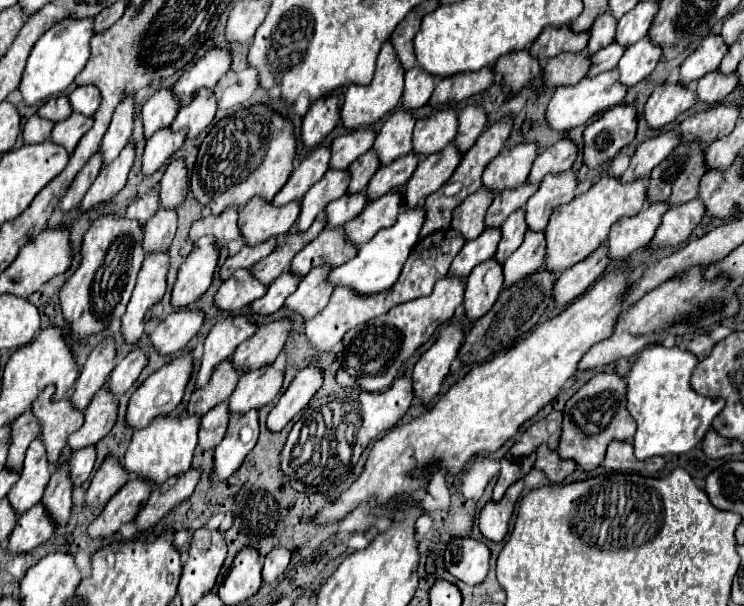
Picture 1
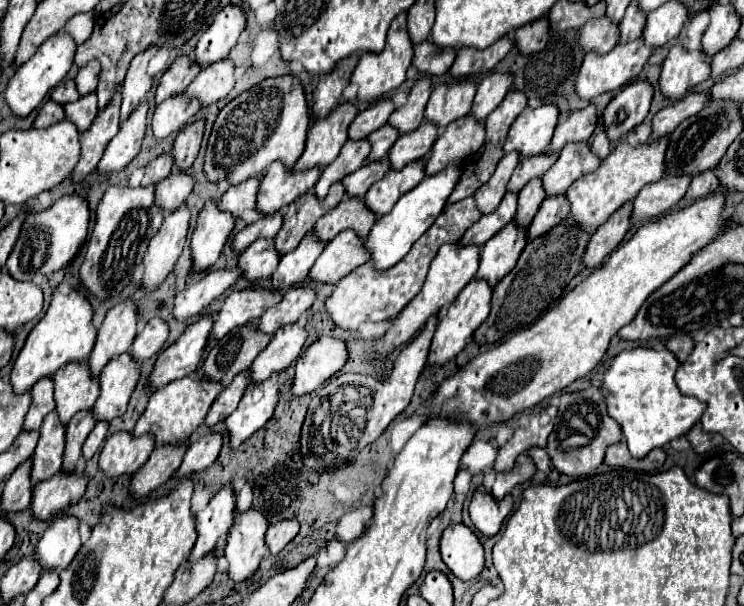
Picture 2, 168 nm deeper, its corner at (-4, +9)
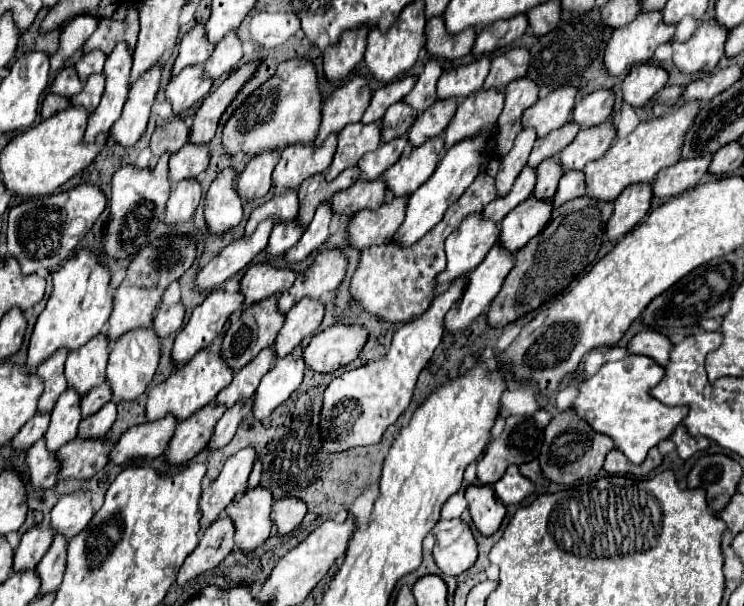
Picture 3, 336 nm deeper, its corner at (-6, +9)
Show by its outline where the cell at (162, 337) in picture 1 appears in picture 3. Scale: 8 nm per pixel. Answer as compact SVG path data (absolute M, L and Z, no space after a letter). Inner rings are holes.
M274 219L262 221L256 231L250 237L240 237L234 239L230 245L226 245L212 261L200 269L196 275L196 285L200 291L210 291L220 287L226 279L236 275L240 269L244 269L252 259L266 249L270 231L274 227Z

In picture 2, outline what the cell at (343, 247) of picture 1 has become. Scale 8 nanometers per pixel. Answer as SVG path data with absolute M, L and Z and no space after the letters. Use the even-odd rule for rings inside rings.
M344 197L342 203L336 209L332 209L330 213L326 213L324 217L318 219L318 223L314 225L312 235L318 241L328 243L340 231L352 229L352 231L356 231L356 235L366 239L370 229L372 229L372 225L374 225L374 221L376 221L376 217L372 215L372 211L368 211L364 207L364 199Z

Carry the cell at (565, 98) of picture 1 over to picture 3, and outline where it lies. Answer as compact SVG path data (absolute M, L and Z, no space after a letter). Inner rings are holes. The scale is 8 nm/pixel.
M650 11L650 15L638 15L632 23L626 27L620 27L612 33L612 39L606 47L606 57L604 57L604 67L610 75L622 75L626 69L630 69L636 63L646 63L652 59L654 51L658 45L672 41L676 25L668 25L662 19L662 11Z

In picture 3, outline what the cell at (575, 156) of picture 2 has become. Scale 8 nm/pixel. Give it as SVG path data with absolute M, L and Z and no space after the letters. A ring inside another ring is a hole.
M608 119L598 127L580 129L576 139L558 153L558 161L562 163L564 171L580 171L588 161L600 159L612 145L614 137L616 127L612 119Z

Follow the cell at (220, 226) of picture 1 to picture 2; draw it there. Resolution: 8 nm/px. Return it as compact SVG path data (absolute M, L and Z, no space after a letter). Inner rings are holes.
M248 179L244 183L236 185L236 187L230 187L222 195L218 207L224 209L224 211L230 211L234 219L242 219L244 211L256 207L256 191L258 191L258 185L260 185L258 179Z

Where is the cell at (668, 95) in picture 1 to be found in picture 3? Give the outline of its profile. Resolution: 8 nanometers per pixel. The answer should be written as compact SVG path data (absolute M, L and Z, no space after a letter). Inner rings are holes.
M716 19L704 21L688 41L674 41L674 63L682 73L694 75L698 71L714 71L720 57L724 55L724 43L728 29Z

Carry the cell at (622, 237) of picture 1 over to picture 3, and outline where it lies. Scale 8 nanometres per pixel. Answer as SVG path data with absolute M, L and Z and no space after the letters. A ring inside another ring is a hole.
M700 155L698 159L680 159L674 165L662 169L652 183L654 197L666 199L694 187L708 173L710 163L712 155Z

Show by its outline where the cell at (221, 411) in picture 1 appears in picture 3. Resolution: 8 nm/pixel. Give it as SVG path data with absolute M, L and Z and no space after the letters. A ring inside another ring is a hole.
M274 345L266 347L264 351L260 351L258 357L254 357L248 365L244 365L242 369L238 369L234 373L232 383L218 393L218 399L214 399L214 403L232 407L236 401L252 397L256 387L258 387L258 383L260 383L260 379L266 375L266 371L272 369L274 359L276 359Z

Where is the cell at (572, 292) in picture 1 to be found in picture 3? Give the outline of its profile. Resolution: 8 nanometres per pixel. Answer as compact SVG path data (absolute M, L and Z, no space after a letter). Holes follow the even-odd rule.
M642 183L628 187L622 191L622 195L614 203L614 213L608 221L606 235L610 241L616 241L624 237L632 227L636 227L644 215L650 211L650 201L652 201L652 183Z

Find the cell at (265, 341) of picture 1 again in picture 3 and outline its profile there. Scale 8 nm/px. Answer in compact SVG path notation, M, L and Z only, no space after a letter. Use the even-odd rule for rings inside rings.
M320 249L316 251L308 269L304 269L290 291L280 295L278 307L282 313L288 313L302 297L322 297L328 291L334 291L348 269L348 257L340 249Z

